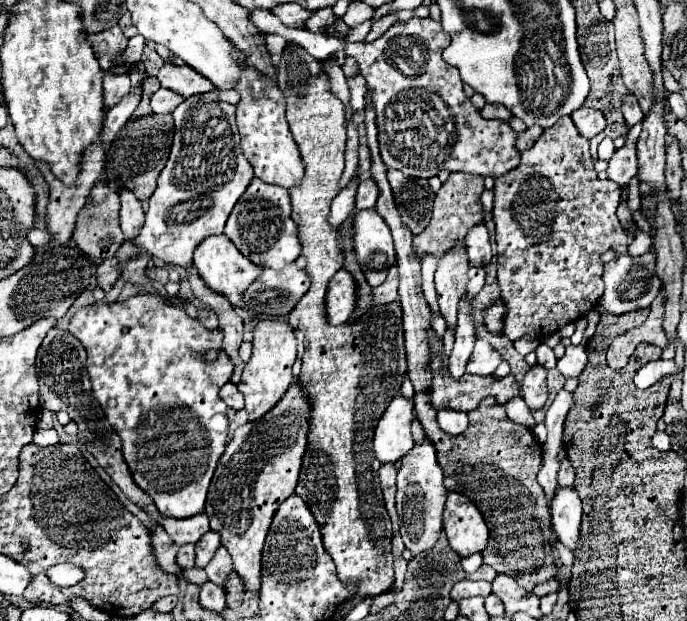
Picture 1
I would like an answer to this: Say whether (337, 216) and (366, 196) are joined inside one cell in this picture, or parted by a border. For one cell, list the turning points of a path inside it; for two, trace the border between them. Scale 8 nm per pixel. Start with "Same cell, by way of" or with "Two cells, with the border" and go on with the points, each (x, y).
Two cells, with the border (356, 210), (356, 182), (358, 181)

